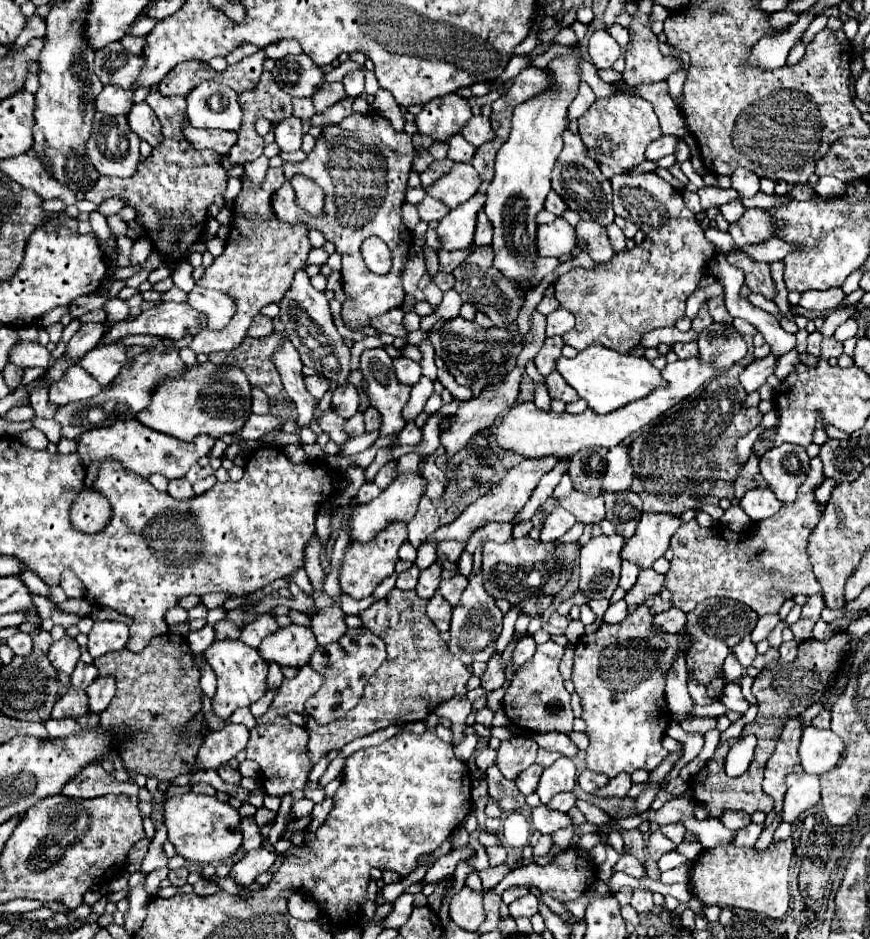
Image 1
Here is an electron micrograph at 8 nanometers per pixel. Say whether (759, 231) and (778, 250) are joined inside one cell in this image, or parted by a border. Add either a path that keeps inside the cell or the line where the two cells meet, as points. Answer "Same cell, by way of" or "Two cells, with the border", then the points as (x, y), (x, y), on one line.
Two cells, with the border (738, 247), (760, 246), (763, 243), (769, 241), (769, 239), (775, 238), (776, 236)

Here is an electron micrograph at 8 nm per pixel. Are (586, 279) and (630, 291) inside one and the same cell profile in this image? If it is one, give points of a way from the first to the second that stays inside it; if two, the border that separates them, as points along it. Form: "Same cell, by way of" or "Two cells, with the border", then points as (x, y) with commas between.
Same cell, by way of (610, 284)

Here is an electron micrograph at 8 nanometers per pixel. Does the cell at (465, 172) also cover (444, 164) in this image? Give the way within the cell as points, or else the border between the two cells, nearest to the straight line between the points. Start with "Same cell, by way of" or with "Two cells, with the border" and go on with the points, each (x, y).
Two cells, with the border (423, 187), (430, 187), (432, 184), (435, 184), (440, 178), (443, 178), (443, 175), (446, 175), (451, 170), (451, 167), (453, 167), (454, 162)

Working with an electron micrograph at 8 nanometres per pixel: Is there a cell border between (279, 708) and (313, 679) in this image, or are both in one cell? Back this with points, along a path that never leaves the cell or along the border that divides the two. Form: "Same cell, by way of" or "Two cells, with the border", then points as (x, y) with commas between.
Same cell, by way of (287, 709)

